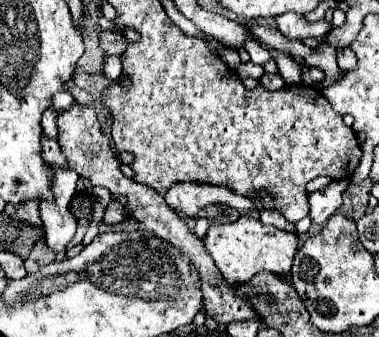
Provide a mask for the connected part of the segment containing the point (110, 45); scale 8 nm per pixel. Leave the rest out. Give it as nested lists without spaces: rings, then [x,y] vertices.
[[[101,31],[101,47],[107,51],[107,55],[123,55],[123,47],[127,43],[127,37],[115,33],[115,31]]]

